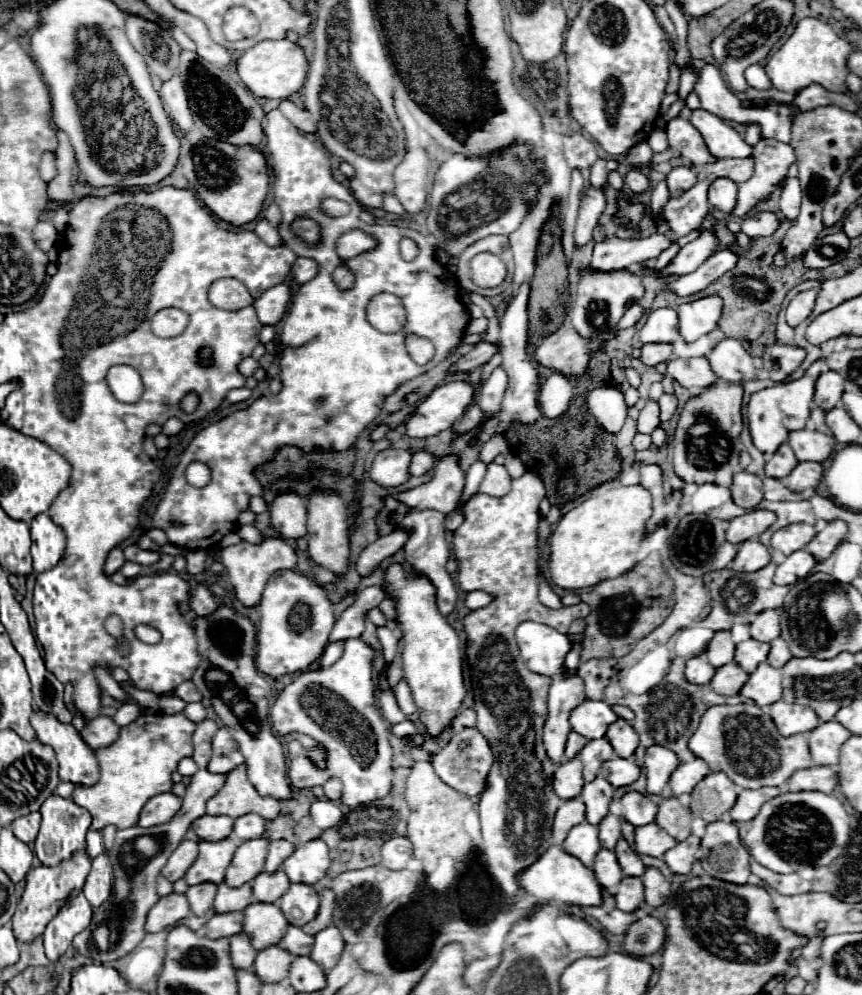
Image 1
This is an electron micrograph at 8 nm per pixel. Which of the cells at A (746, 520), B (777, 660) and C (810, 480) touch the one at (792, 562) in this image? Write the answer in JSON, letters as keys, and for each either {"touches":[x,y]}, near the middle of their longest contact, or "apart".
{"A":"apart","B":"apart","C":"apart"}

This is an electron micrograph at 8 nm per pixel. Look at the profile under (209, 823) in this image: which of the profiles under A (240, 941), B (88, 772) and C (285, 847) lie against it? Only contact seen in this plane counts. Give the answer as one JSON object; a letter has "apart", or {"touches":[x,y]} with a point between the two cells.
{"A":"apart","B":"apart","C":"apart"}

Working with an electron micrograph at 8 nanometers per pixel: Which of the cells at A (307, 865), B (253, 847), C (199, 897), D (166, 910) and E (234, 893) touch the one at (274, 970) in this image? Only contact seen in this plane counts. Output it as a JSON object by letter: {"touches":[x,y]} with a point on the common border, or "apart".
{"A":"apart","B":"apart","C":"apart","D":"apart","E":"apart"}

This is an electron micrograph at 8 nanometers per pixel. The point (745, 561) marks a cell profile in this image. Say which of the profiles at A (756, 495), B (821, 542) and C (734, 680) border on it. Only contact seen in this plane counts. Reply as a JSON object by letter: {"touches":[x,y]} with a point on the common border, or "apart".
{"A":"apart","B":"apart","C":"apart"}

